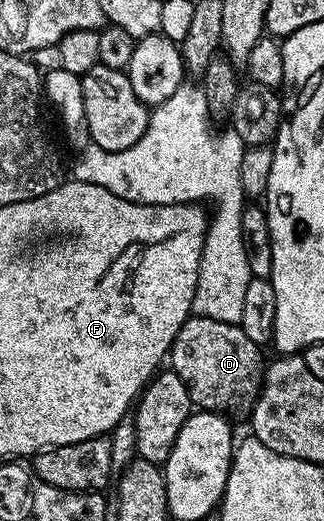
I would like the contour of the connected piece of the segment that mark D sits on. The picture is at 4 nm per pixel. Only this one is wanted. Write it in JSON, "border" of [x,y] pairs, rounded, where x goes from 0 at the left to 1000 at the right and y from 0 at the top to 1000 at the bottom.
{"border":[[[590,607],[556,630],[556,637],[543,637],[537,656],[525,662],[519,702],[543,722],[556,722],[556,729],[568,729],[586,770],[602,781],[670,789],[676,783],[698,783],[685,779],[710,779],[719,772],[741,770],[756,756],[787,754],[815,710],[809,678],[787,656],[753,645],[744,626],[719,618],[670,618],[651,610]]]}

